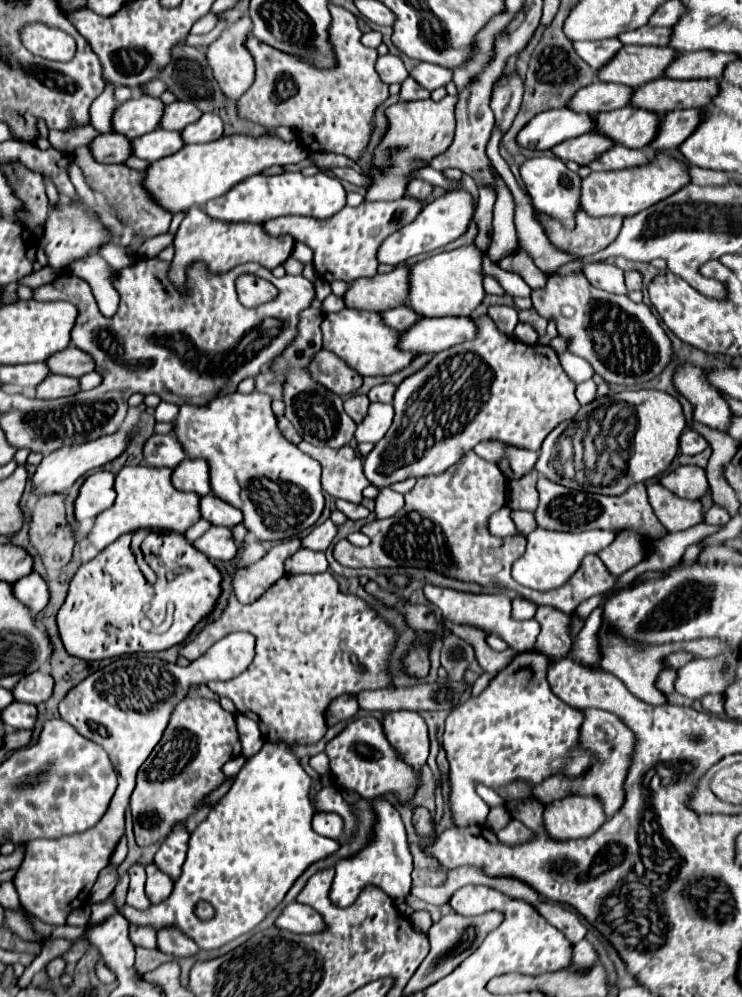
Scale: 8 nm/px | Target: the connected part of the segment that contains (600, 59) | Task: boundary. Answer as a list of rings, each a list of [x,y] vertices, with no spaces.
[[[598,40],[598,42],[574,42],[574,48],[582,60],[586,60],[594,70],[606,66],[616,52],[622,48],[622,42],[616,40]]]

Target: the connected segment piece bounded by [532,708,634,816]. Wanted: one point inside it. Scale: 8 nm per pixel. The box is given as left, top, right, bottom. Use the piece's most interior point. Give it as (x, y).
(602, 733)

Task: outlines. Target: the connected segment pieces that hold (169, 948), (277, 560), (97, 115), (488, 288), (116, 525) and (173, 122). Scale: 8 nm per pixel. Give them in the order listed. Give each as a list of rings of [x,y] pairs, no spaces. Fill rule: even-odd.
[[[162,928],[162,932],[158,932],[158,950],[174,958],[184,958],[194,956],[198,952],[198,946],[190,938],[182,936],[178,928]]]
[[[300,538],[282,540],[256,564],[236,570],[232,574],[236,598],[244,604],[252,604],[254,600],[258,600],[258,596],[262,596],[262,592],[266,592],[270,584],[274,584],[284,576],[284,560],[292,556],[298,548]]]
[[[106,84],[104,92],[94,100],[94,104],[90,108],[92,126],[98,132],[112,132],[112,114],[114,114],[116,106],[118,106],[118,102],[114,100],[114,84]]]
[[[485,275],[483,278],[483,286],[487,294],[496,296],[504,296],[504,294],[506,294],[494,276]]]
[[[144,464],[124,466],[116,474],[116,502],[96,518],[96,524],[88,534],[88,542],[94,544],[98,550],[104,550],[122,534],[138,528],[158,528],[184,534],[192,524],[196,524],[202,518],[202,514],[198,512],[200,496],[194,492],[176,490],[170,482],[170,476],[170,468],[154,468]]]
[[[176,100],[170,106],[166,106],[160,126],[164,130],[182,130],[188,124],[196,122],[200,116],[202,116],[202,112],[194,104],[184,102],[184,100]]]

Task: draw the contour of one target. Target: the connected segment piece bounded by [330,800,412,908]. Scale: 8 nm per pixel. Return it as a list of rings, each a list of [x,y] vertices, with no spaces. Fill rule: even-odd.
[[[378,800],[374,802],[374,812],[378,816],[376,826],[374,826],[374,838],[372,842],[354,858],[342,860],[336,866],[336,876],[334,884],[330,889],[330,899],[334,904],[340,904],[340,908],[346,908],[354,904],[354,900],[360,896],[360,892],[366,886],[376,886],[382,892],[386,892],[392,900],[404,900],[410,892],[410,874],[412,874],[412,856],[408,850],[408,840],[406,840],[406,830],[400,820],[398,810],[386,802]]]

